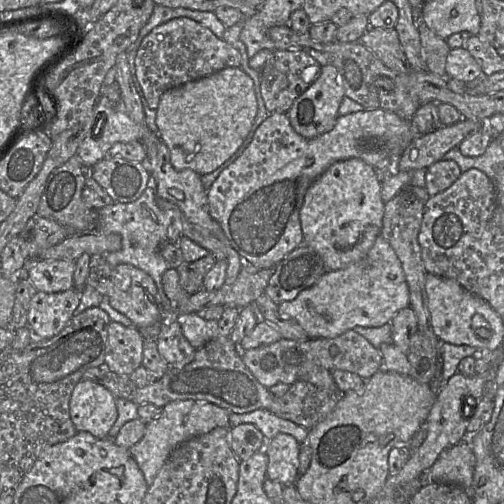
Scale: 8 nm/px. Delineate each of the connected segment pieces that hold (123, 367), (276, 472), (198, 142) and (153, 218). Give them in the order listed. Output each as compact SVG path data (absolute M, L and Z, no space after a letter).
M111 321L108 327L105 364L119 375L130 375L142 365L144 338L137 327Z
M279 433L267 445L267 477L285 485L295 485L300 465L300 443L290 434Z
M227 67L206 77L167 90L156 110L159 136L170 152L177 171L190 169L199 175L213 172L229 160L249 134L258 112L253 79L241 67Z
M150 176L150 182L142 195L134 202L131 203L116 203L114 202L111 205L105 206L99 210L98 213L98 229L103 233L116 233L119 234L122 238L122 248L119 251L111 252L111 253L102 253L101 255L105 255L105 259L107 262L100 262L100 264L96 264L93 269L90 271L95 271L97 274L102 277L110 277L112 270L118 264L131 264L136 268L147 273L156 283L158 294L160 296L160 320L161 324L173 322L177 319L176 306L173 302L169 300L166 296L163 286L162 286L162 276L165 271L170 267L168 262L161 255L161 249L163 245L167 241L167 231L168 227L172 222L172 216L167 214L165 211L161 210L157 203L157 196L153 189L153 183Z

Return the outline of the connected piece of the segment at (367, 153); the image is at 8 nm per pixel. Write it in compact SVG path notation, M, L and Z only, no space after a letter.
M364 109L360 112L339 116L332 130L311 139L307 139L301 136L294 130L287 113L270 114L268 118L258 127L251 143L245 149L242 155L220 173L218 178L213 183L212 187L209 189L208 203L210 215L220 224L230 245L239 253L244 261L248 261L249 263L257 267L275 266L275 264L284 259L286 255L288 255L290 252L304 243L304 236L300 220L300 210L304 202L305 194L312 183L318 177L320 177L331 165L338 161L358 158L372 166L375 170L388 170L386 175L393 176L398 174L399 159L415 137L416 133L414 132L414 129L412 127L411 120L405 120L394 112L381 109Z

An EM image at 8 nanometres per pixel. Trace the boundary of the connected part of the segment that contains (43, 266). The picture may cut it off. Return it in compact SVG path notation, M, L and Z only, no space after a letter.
M39 260L29 270L29 280L37 291L57 293L74 288L75 261Z

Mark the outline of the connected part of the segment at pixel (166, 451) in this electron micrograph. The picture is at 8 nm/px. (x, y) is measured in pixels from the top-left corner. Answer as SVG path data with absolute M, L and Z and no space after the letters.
M176 400L163 407L162 413L146 425L142 439L129 448L129 452L142 471L150 487L172 451L181 443L209 433L217 427L230 426L230 411L203 400Z

